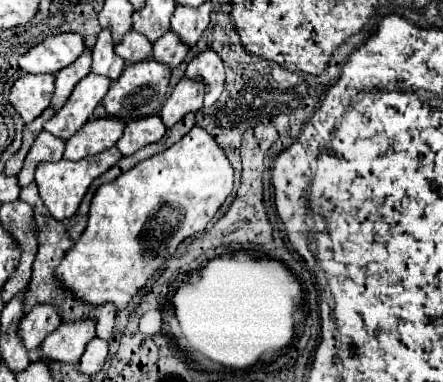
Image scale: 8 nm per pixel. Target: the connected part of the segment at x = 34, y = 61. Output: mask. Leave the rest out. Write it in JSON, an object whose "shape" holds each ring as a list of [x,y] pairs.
{"shape":[[[60,33],[44,39],[20,57],[20,69],[24,73],[56,73],[72,65],[86,49],[82,35]]]}

